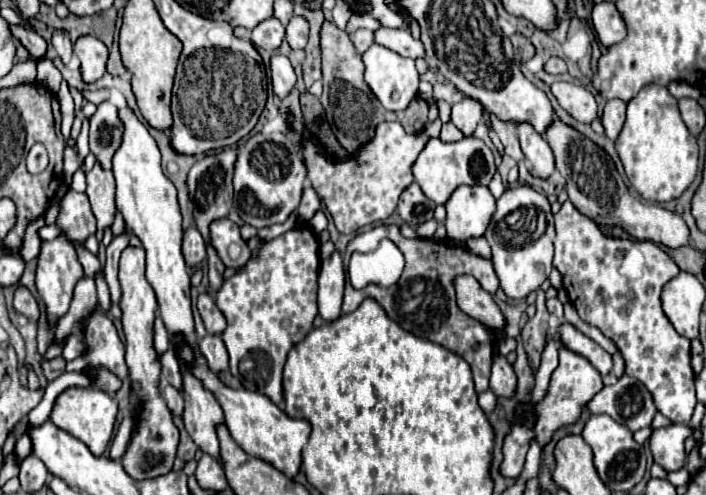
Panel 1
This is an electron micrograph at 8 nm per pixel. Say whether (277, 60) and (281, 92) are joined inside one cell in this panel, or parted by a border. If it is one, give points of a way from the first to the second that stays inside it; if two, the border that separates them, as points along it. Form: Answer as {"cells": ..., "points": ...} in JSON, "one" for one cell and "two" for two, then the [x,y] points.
{"cells":"one","points":[[280,84]]}

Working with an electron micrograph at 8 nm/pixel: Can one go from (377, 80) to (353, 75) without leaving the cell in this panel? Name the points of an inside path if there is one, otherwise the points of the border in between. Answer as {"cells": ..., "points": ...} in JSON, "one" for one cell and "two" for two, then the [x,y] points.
{"cells":"two","points":[[362,54],[364,66],[366,66],[364,78],[367,85],[371,88],[373,95],[379,99],[381,105],[387,111],[399,112],[405,109]]}

